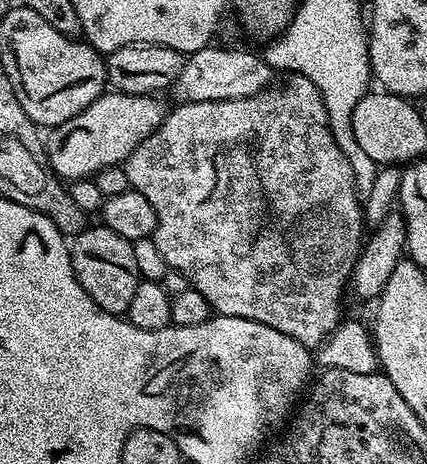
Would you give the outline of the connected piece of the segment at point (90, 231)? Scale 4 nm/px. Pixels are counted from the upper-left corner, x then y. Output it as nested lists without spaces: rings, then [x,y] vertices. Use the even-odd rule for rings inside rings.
[[[103,224],[86,225],[83,232],[79,232],[72,239],[69,255],[77,282],[107,312],[110,316],[125,316],[129,313],[131,296],[135,296],[135,288],[143,280],[139,268],[135,264],[133,243],[123,236],[111,232]]]

